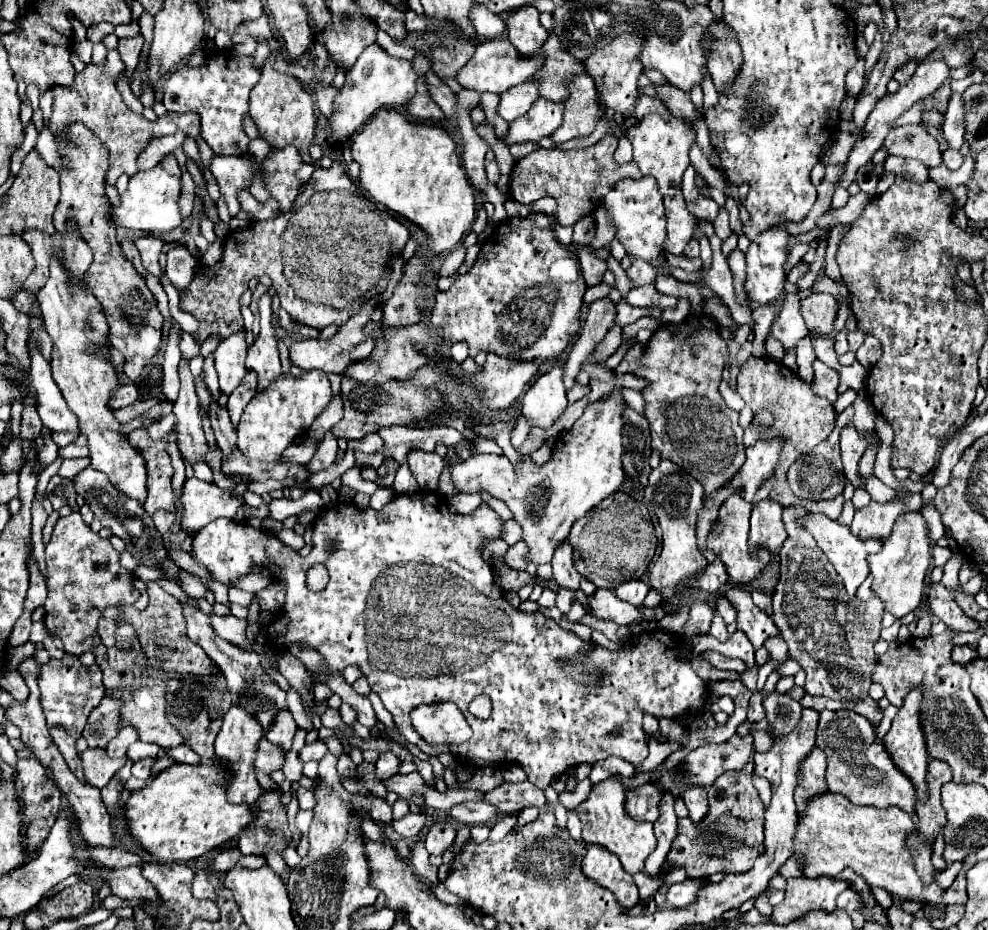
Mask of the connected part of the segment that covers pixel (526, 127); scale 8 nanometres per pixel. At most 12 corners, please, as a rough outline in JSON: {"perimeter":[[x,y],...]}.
{"perimeter":[[538,99],[510,123],[506,145],[538,141],[560,127],[562,103]]}

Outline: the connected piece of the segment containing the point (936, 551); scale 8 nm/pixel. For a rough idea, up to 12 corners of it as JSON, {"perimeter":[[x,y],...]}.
{"perimeter":[[932,547],[932,563],[944,567],[950,559],[950,549]]}

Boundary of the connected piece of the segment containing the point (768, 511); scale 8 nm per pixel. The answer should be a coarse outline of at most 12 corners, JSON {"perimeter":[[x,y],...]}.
{"perimeter":[[756,503],[750,517],[750,553],[776,553],[786,541],[780,505]]}

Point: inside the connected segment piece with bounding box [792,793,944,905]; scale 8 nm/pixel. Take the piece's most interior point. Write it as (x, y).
(833, 834)

